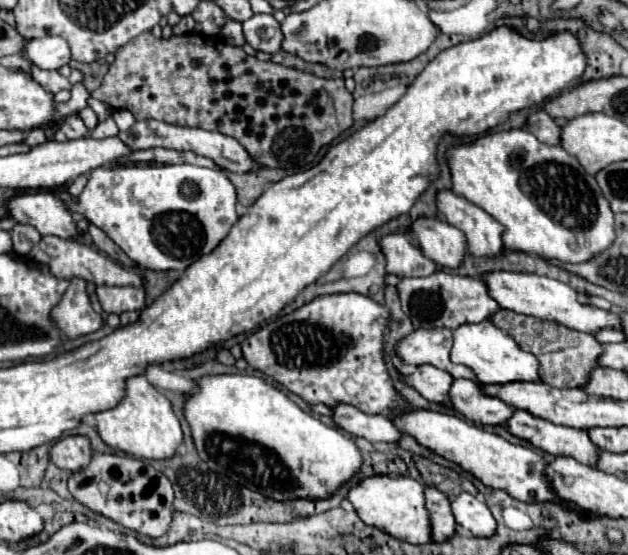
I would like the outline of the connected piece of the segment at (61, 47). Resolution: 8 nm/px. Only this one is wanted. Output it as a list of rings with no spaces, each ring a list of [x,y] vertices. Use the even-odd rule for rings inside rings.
[[[43,36],[29,40],[25,54],[37,68],[43,70],[57,70],[71,60],[69,46],[65,40],[61,40],[61,36]]]

